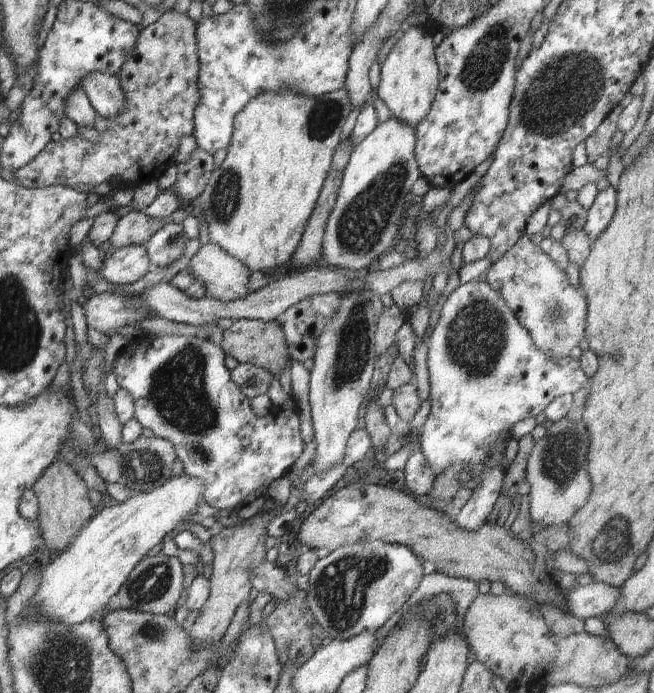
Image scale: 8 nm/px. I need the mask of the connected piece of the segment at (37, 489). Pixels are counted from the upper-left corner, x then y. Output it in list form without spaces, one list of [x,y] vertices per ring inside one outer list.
[[[59,458],[54,461],[37,478],[32,488],[39,502],[37,524],[44,538],[45,546],[52,546],[50,550],[53,556],[64,552],[70,546],[73,538],[82,530],[88,521],[94,516],[94,508],[88,494],[89,490],[84,479],[68,464]]]

